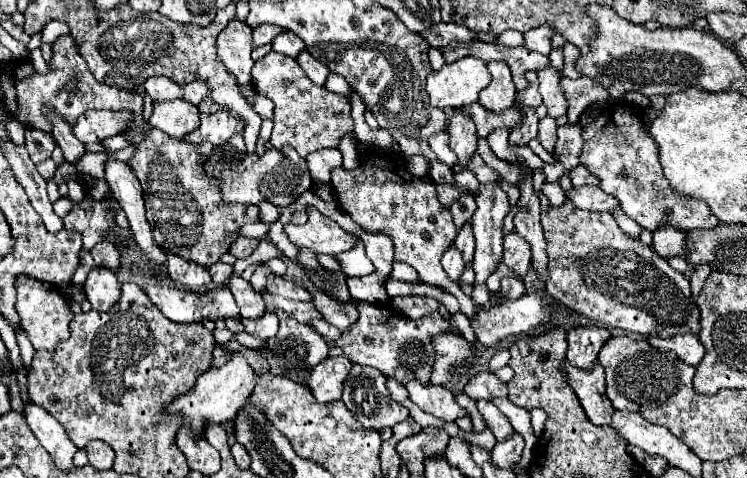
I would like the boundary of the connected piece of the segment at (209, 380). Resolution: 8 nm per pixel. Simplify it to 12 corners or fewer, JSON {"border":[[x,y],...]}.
{"border":[[240,354],[210,368],[170,414],[202,434],[244,408],[260,374]]}

